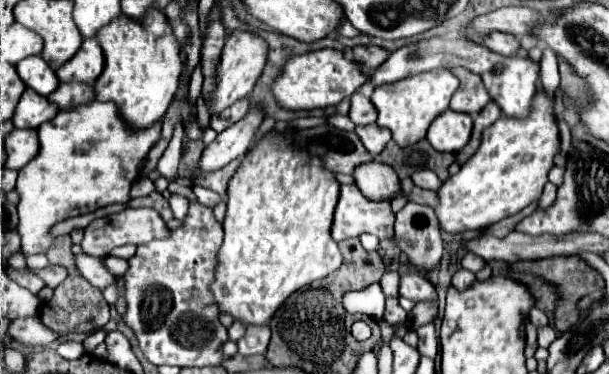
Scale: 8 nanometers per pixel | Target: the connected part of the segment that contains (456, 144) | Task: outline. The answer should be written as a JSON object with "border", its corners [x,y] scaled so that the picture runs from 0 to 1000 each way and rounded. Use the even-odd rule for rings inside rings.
{"border":[[[729,297],[713,318],[703,350],[703,377],[716,404],[739,404],[749,409],[755,404],[775,356],[775,307],[768,302],[752,302],[752,297]]]}

